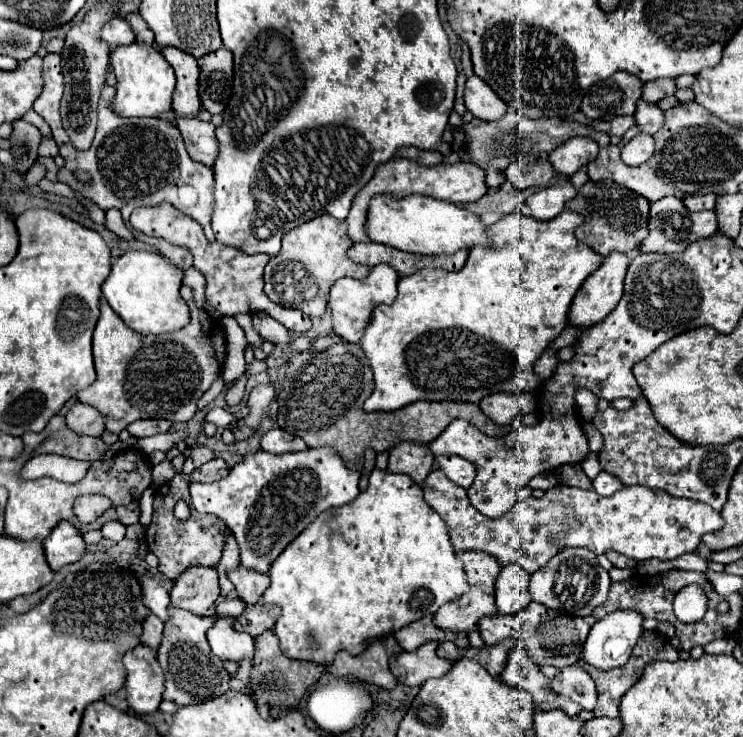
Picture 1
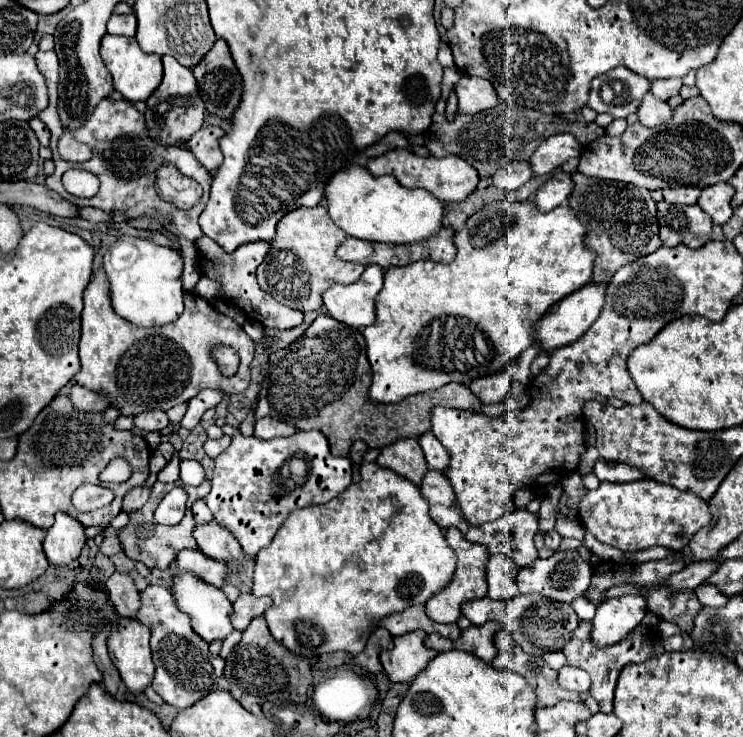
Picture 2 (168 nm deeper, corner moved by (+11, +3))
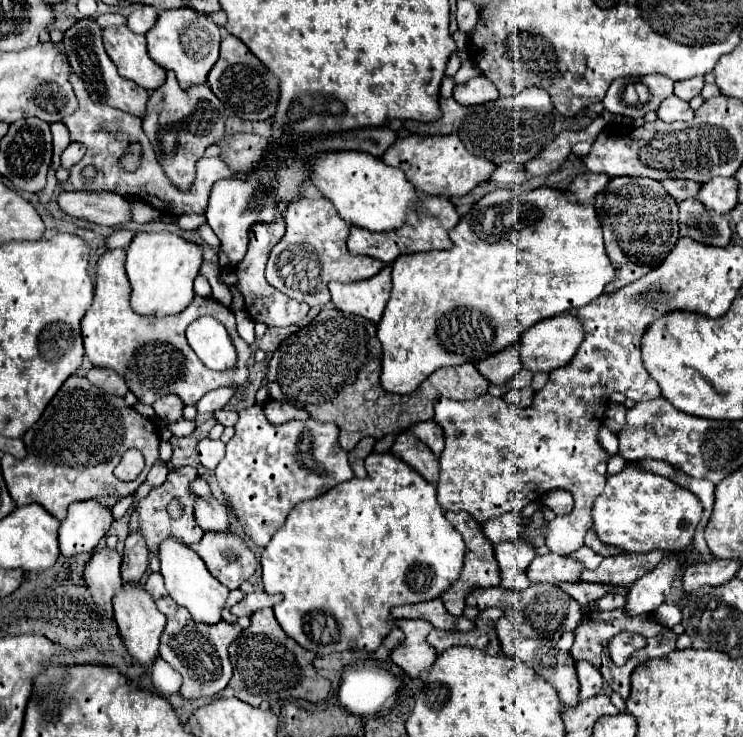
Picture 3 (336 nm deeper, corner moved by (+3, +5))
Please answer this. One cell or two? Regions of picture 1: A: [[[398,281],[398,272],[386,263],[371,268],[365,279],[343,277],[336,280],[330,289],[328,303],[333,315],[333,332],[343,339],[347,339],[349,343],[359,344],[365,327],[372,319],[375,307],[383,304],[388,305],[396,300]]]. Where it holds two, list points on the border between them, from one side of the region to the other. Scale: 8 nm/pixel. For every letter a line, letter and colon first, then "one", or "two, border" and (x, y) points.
A: one

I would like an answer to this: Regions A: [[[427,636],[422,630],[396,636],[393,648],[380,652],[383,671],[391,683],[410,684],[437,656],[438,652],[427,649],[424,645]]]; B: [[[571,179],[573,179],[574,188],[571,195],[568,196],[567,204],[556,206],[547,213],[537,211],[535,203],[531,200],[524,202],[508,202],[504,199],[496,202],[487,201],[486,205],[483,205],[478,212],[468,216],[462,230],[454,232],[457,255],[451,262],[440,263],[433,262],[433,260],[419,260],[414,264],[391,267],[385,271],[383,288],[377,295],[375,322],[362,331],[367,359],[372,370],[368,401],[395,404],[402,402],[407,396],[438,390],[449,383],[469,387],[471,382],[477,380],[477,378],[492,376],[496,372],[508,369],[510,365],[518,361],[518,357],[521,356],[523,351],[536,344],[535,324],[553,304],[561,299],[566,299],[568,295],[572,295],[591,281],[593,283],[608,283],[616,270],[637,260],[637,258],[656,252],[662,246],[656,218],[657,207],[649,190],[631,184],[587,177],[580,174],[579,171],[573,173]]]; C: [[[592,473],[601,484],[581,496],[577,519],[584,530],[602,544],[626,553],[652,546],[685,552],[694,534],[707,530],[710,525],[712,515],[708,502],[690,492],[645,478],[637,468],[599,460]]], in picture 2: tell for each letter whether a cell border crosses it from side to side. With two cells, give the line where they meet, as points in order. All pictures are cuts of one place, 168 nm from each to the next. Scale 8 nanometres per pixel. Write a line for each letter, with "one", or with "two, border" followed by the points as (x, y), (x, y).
A: one
B: two, border (566, 204), (583, 224), (583, 243), (595, 255), (592, 280)
C: two, border (643, 477), (626, 482), (603, 480), (601, 482)

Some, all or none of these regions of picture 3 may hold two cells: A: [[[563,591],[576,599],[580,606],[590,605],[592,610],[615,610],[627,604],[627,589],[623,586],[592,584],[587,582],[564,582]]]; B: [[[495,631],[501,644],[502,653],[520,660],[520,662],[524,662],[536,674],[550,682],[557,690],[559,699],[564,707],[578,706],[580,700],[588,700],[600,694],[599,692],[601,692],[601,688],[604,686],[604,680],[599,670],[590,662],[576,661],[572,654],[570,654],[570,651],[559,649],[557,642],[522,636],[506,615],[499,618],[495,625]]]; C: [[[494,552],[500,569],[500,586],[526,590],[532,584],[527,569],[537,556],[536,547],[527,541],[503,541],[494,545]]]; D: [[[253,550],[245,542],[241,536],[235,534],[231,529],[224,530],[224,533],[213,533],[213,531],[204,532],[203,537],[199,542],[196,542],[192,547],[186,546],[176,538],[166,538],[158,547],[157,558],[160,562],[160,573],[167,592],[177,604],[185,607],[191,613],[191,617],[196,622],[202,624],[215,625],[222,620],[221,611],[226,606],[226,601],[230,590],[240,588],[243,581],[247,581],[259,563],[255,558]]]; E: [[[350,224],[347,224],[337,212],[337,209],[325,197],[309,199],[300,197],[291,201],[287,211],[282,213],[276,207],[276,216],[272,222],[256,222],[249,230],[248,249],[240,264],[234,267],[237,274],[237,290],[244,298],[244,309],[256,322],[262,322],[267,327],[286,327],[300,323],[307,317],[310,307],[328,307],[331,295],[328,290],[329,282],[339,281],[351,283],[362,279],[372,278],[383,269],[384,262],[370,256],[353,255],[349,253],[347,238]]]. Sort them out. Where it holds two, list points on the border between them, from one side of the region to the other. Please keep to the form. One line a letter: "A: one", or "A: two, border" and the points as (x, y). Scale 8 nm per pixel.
A: two, border (624, 594), (616, 594), (611, 591), (590, 605)
B: two, border (576, 661), (574, 667), (578, 681), (578, 697), (580, 699)
C: one
D: two, border (192, 547), (205, 563), (206, 569), (229, 590)
E: two, border (284, 213), (285, 231), (269, 252), (265, 264), (265, 278), (275, 288), (310, 306)

